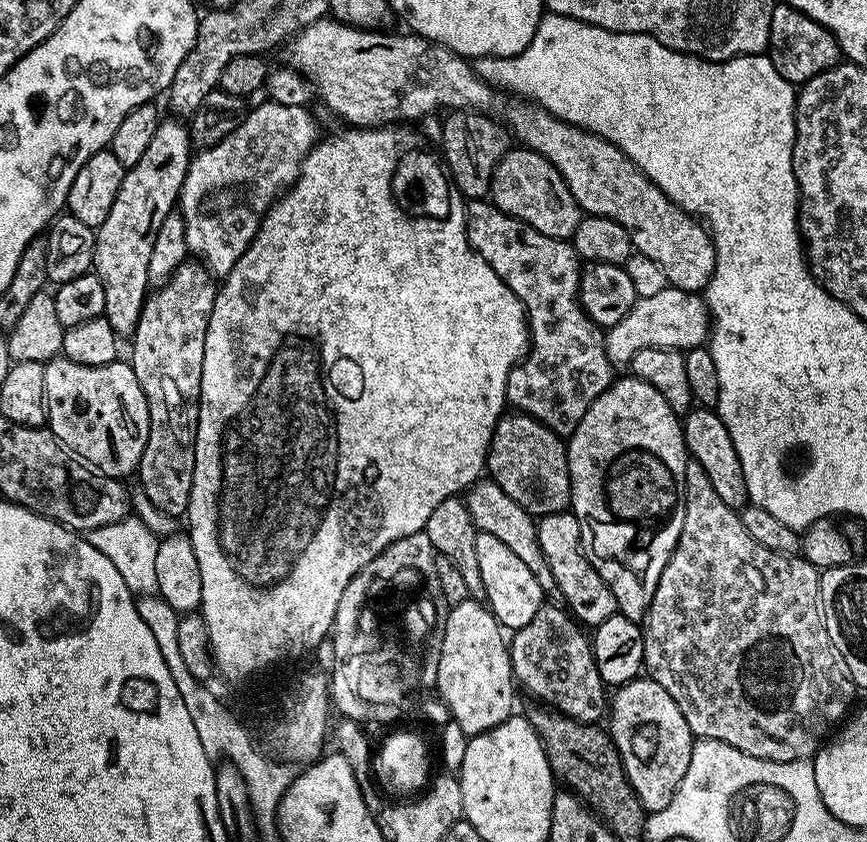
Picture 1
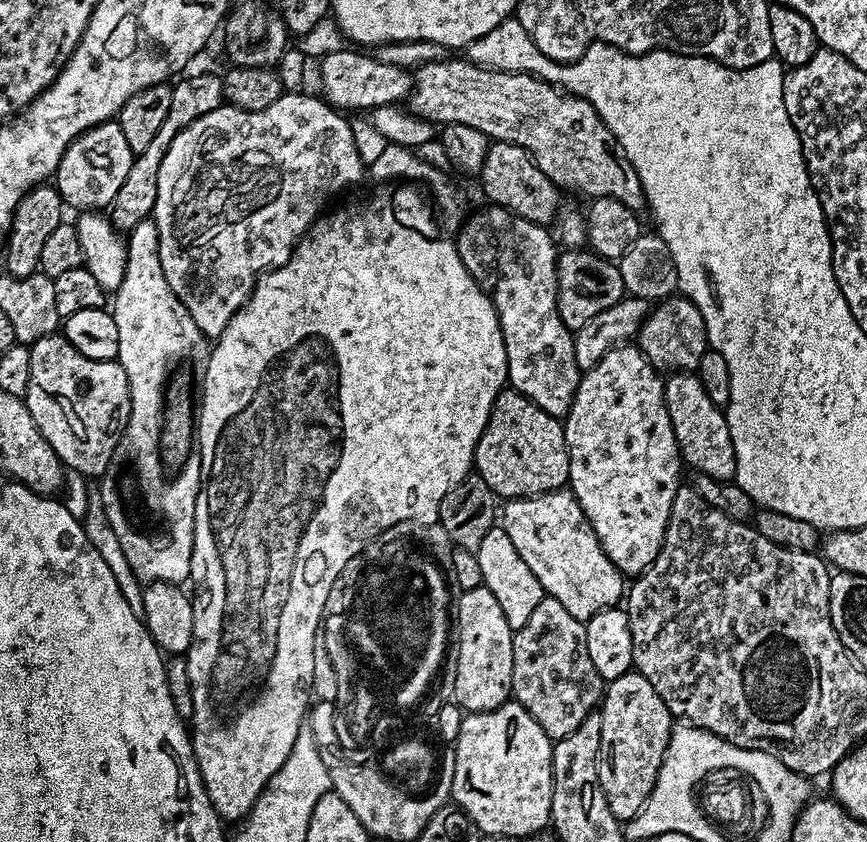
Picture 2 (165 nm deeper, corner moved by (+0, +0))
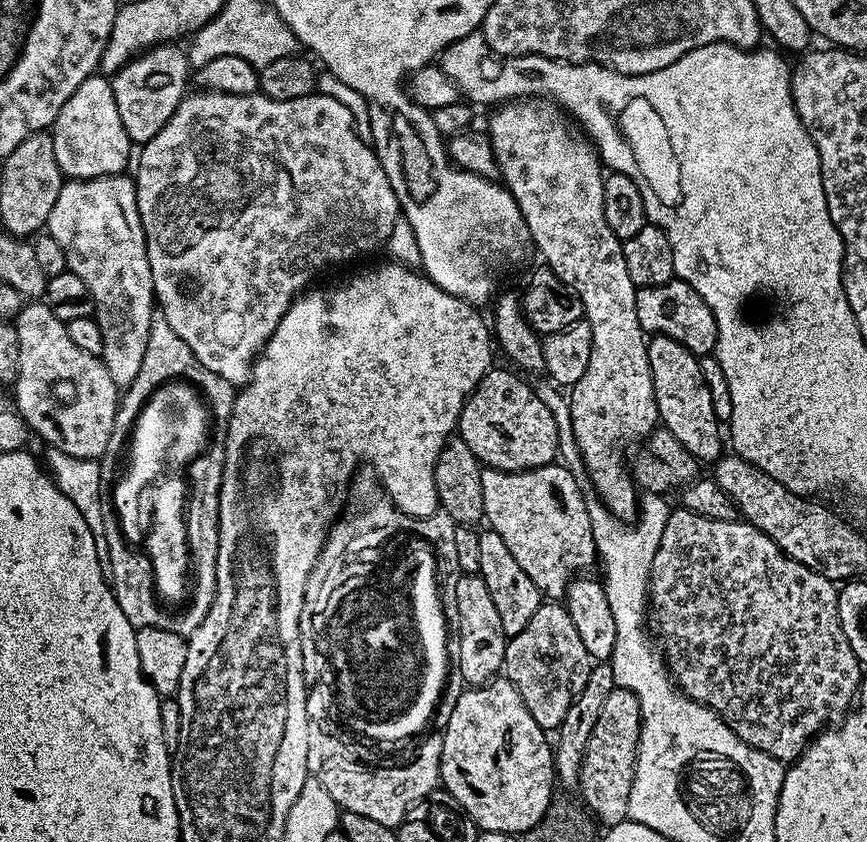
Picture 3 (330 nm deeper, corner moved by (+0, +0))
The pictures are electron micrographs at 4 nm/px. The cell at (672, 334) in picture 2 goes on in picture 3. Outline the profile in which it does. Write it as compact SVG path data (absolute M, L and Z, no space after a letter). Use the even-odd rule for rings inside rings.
M674 278L670 282L662 282L662 286L646 286L637 288L636 305L638 306L638 322L645 334L674 338L674 342L682 342L686 350L698 357L715 353L718 342L718 322L706 306L702 294L694 290L686 281Z

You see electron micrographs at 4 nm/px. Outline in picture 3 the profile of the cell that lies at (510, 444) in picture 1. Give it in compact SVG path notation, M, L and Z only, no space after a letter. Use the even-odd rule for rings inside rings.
M499 366L489 368L462 406L458 436L466 442L466 446L470 446L470 450L474 450L484 468L525 472L557 459L560 450L558 426L546 402L538 398L535 387L519 380L524 378L512 372Z

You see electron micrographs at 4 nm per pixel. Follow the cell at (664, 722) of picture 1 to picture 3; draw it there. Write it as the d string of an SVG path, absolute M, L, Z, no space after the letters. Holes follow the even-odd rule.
M616 688L607 696L606 703L602 705L602 714L594 725L594 734L590 734L590 742L587 743L586 754L582 758L578 785L583 803L601 825L604 823L604 826L611 826L628 819L630 786L634 782L639 741L638 698L628 688Z

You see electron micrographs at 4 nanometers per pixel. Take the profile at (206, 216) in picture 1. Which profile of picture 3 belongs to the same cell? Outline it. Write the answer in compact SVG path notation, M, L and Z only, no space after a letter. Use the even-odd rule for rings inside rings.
M193 91L185 95L178 110L174 110L170 122L166 122L166 126L162 126L162 130L158 130L158 134L154 134L154 138L150 138L150 142L139 149L135 164L138 214L144 227L144 237L148 240L148 261L159 311L166 322L170 322L170 330L174 330L174 334L178 334L186 346L190 346L199 364L233 386L247 384L248 377L252 375L252 361L272 336L293 300L313 283L311 280L328 267L336 268L359 256L368 256L378 250L380 252L390 238L396 219L402 214L398 198L378 162L376 149L362 142L356 133L355 119L350 110L330 96L313 94L279 101L263 94L235 96L225 92Z

